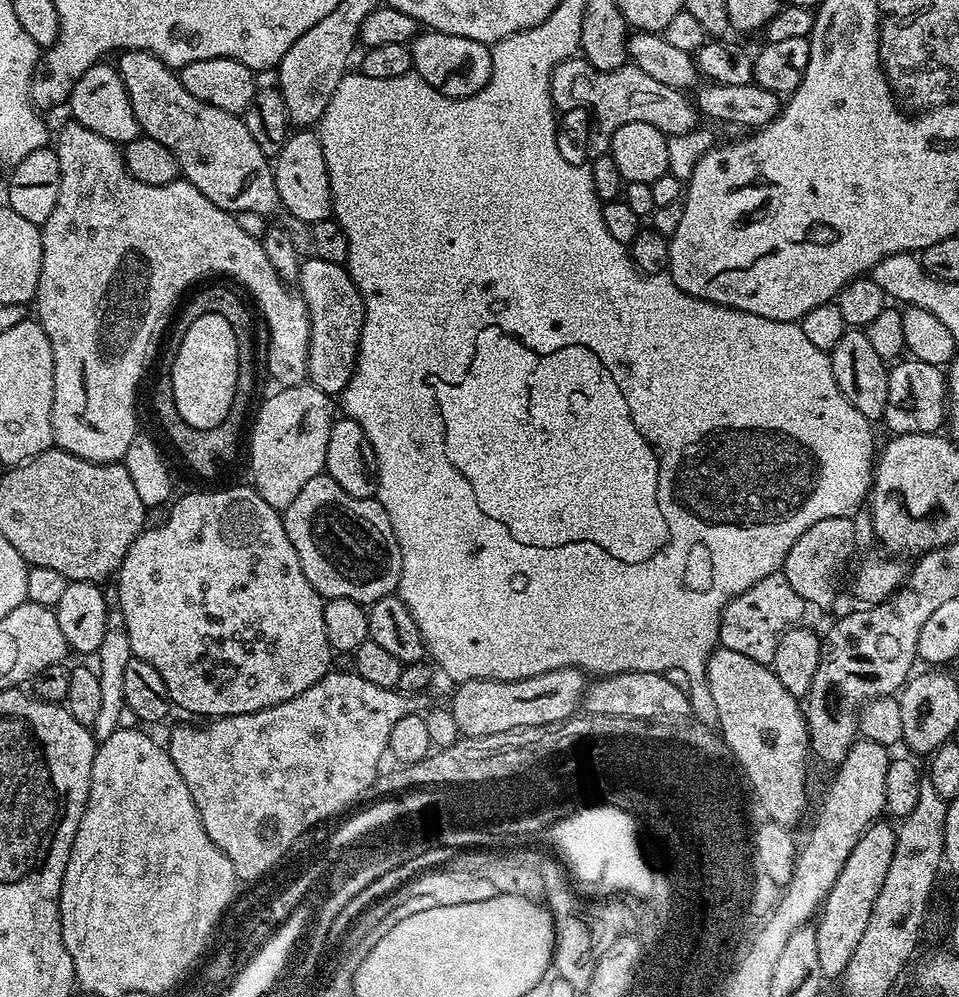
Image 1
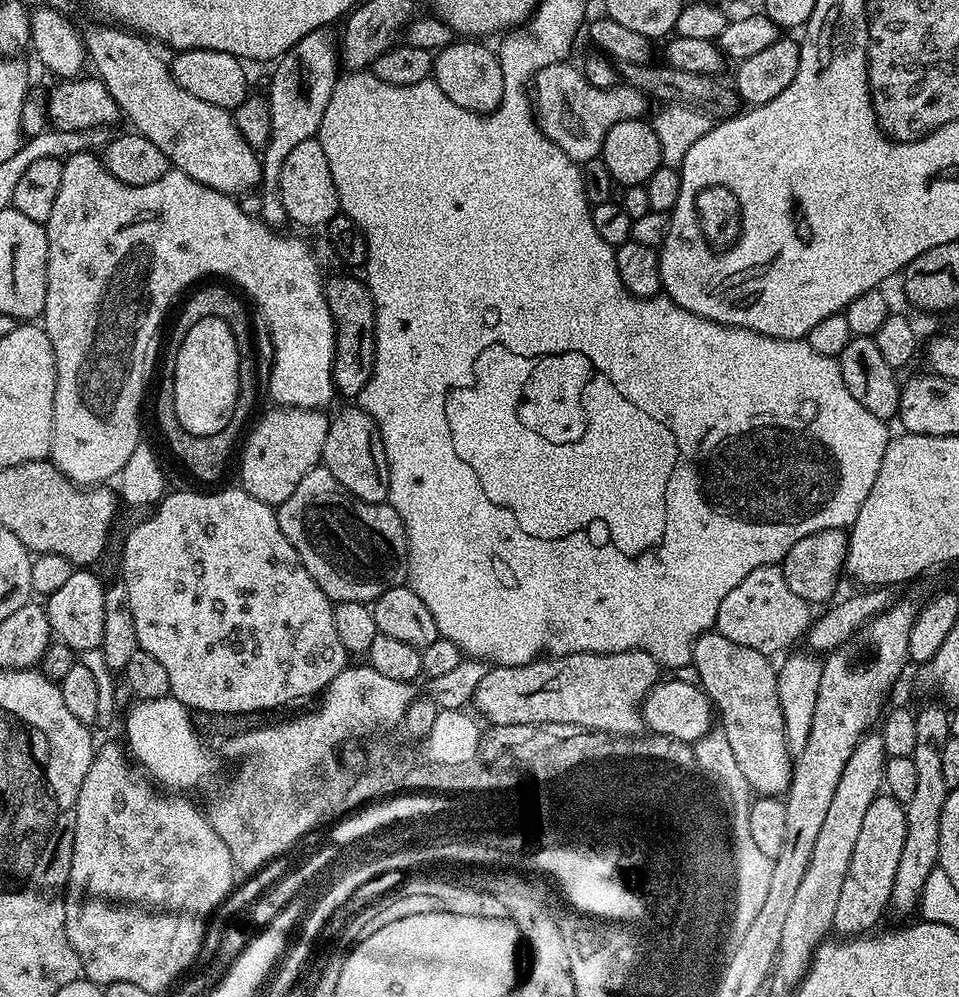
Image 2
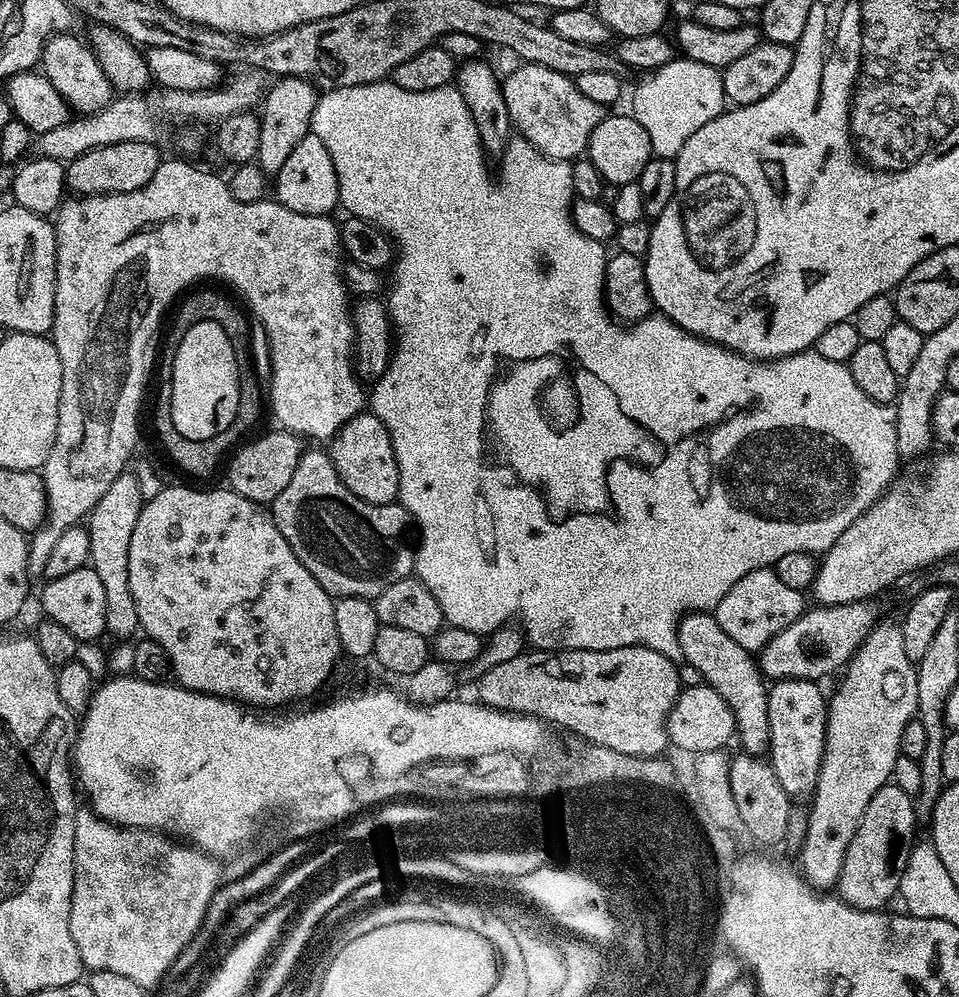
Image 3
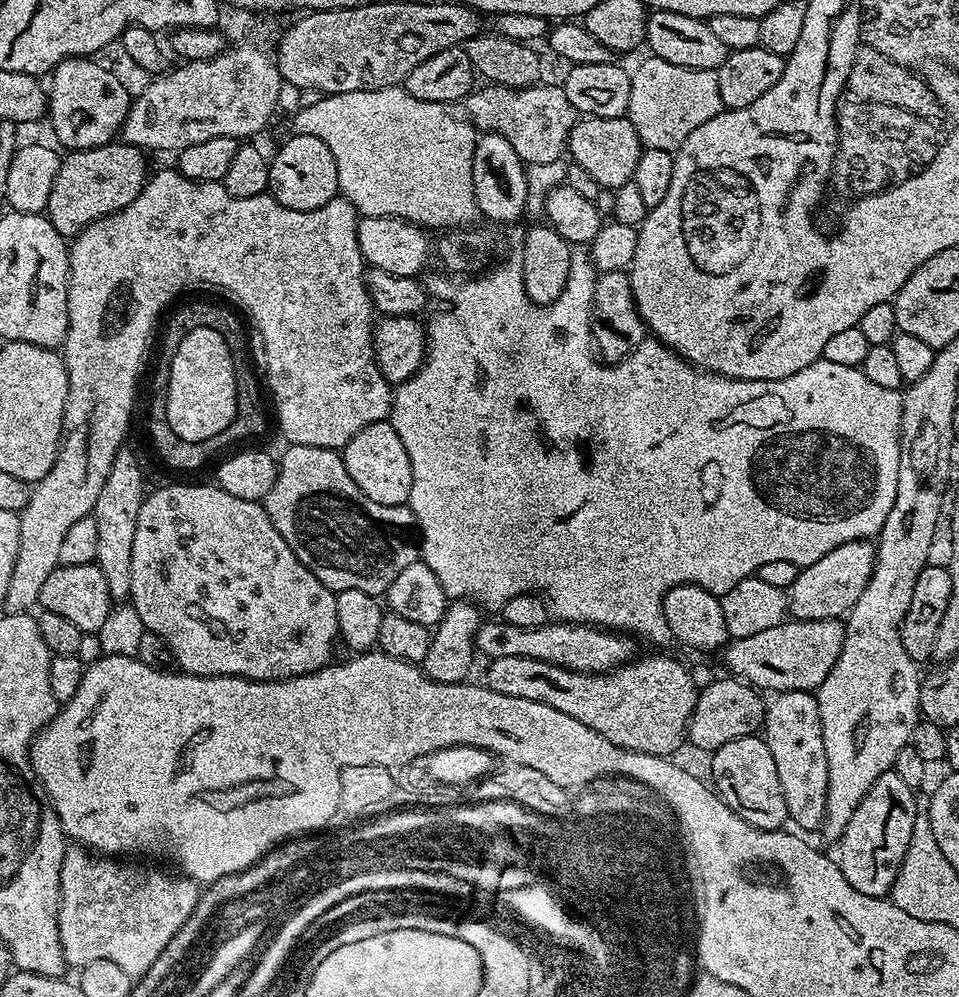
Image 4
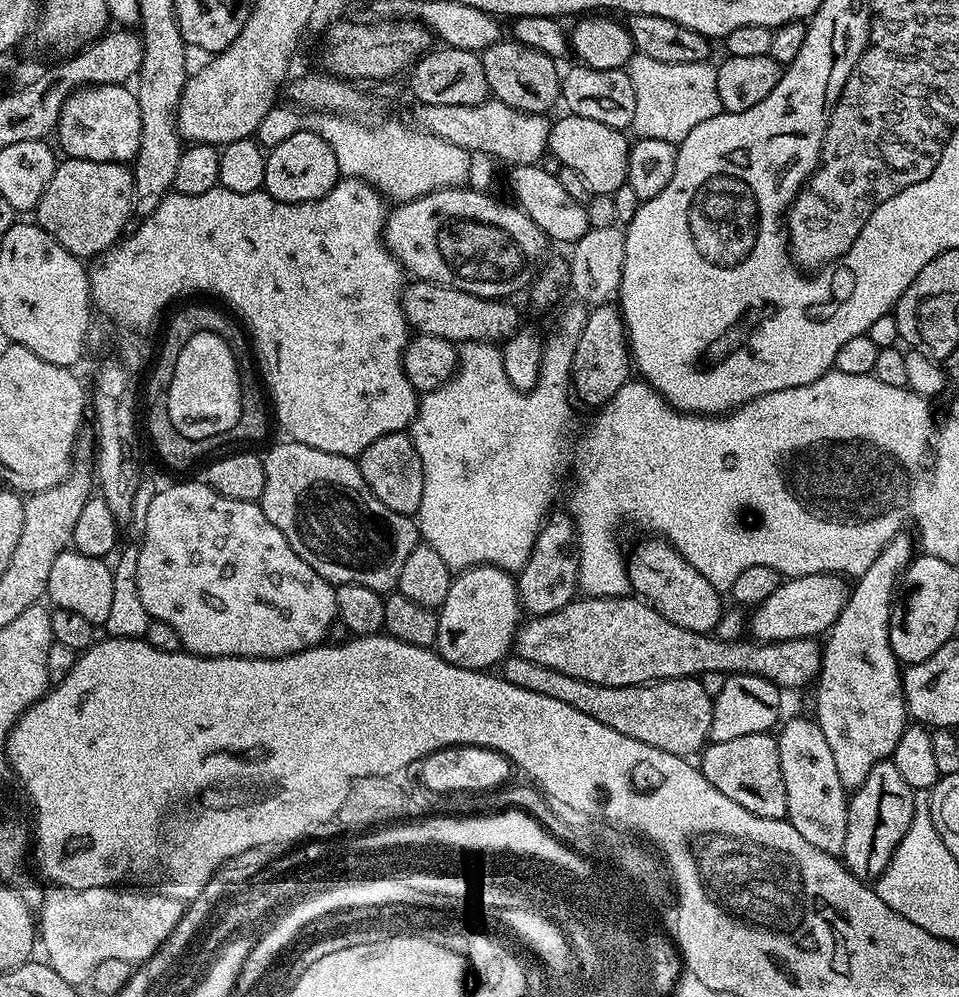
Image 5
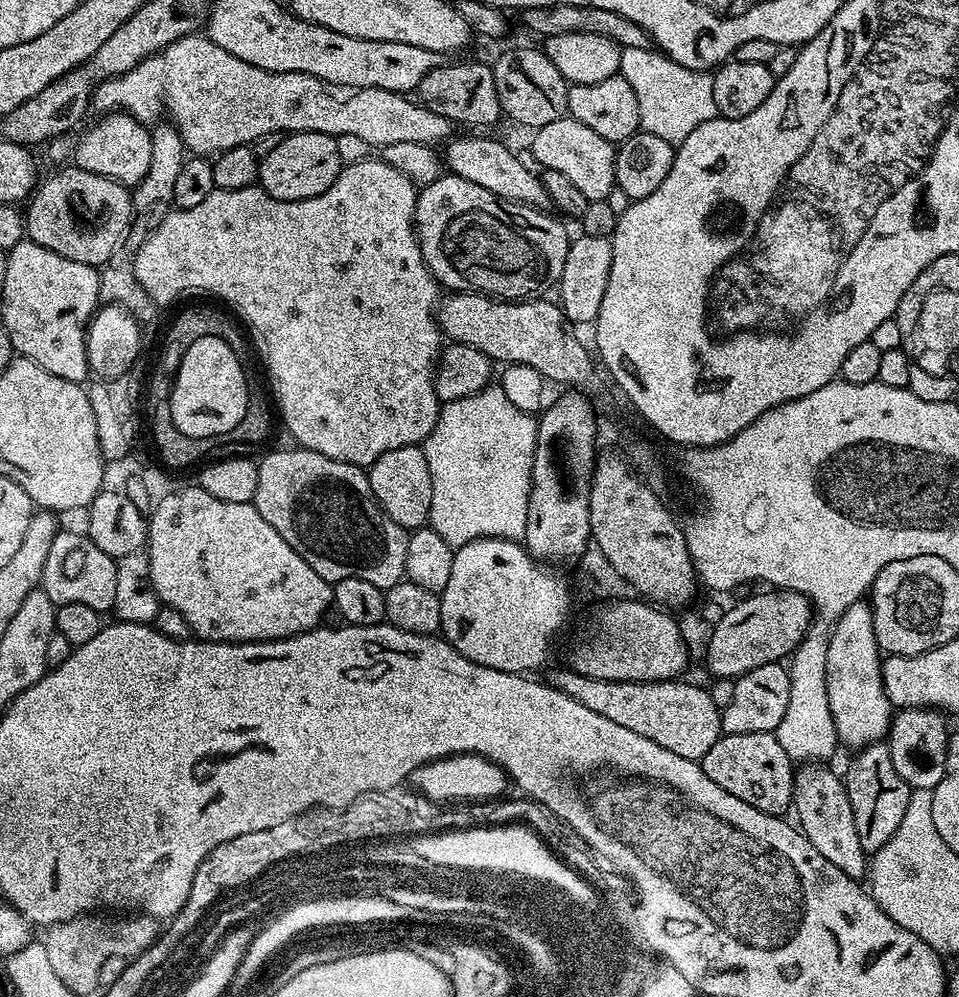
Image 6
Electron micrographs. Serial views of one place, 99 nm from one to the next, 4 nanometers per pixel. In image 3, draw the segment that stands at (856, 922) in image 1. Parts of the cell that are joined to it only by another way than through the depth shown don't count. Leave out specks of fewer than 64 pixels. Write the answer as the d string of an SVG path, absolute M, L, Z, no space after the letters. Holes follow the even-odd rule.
M884 784L882 790L870 798L870 806L866 806L866 814L862 814L854 842L850 842L850 850L846 850L846 858L842 862L838 881L841 900L863 912L881 911L891 902L892 896L894 900L900 890L900 879L912 853L912 845L918 840L916 819L918 813L914 797L897 784Z

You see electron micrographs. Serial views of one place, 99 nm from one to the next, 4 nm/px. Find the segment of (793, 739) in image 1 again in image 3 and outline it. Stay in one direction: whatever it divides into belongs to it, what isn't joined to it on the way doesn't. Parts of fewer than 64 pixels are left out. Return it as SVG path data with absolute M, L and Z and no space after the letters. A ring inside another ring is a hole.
M707 612L685 614L680 619L678 646L682 646L683 663L701 671L704 683L709 684L730 706L736 719L736 736L744 743L743 751L760 754L768 748L768 690L769 685L760 671L757 657L743 649Z

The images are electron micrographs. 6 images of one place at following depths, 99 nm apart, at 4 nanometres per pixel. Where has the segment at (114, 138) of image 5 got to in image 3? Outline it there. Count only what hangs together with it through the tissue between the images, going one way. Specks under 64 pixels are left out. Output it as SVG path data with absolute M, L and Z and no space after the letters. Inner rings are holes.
M67 31L51 36L44 44L39 67L50 82L50 86L54 86L54 90L62 94L62 98L73 113L101 112L114 99L114 89L102 66L99 65L93 49L83 39L80 41L78 37L72 35L71 31Z

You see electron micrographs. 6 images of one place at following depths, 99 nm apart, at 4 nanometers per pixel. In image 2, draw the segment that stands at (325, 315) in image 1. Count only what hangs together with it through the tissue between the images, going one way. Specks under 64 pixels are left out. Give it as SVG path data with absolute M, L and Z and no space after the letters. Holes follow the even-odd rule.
M332 274L327 277L324 297L330 306L332 321L336 327L336 353L332 367L332 381L337 393L342 397L359 397L362 386L370 382L372 363L376 361L376 307L368 293L367 283L363 279L355 280L352 276Z

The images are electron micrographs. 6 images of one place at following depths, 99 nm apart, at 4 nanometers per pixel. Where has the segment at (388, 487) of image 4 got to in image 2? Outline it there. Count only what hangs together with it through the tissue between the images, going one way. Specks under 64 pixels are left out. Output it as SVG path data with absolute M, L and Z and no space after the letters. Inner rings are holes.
M358 406L344 408L341 412L331 413L326 430L326 446L322 457L323 467L338 478L338 482L354 498L367 504L383 504L388 499L390 470L386 450L382 446L380 427Z

